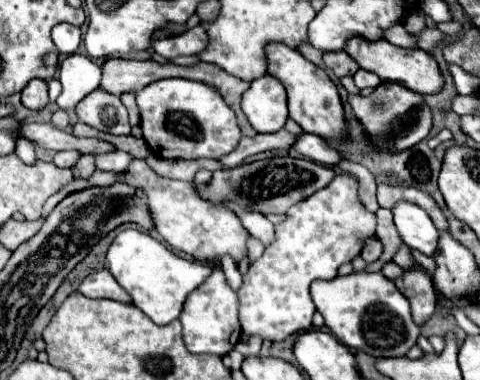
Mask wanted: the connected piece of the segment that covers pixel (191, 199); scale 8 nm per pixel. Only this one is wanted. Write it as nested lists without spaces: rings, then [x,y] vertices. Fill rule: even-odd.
[[[134,159],[130,163],[130,167],[126,169],[124,183],[142,187],[146,191],[154,227],[162,235],[162,239],[174,249],[184,251],[204,263],[220,263],[224,255],[230,255],[238,263],[242,257],[248,255],[246,243],[250,239],[250,233],[246,231],[238,215],[234,215],[226,207],[216,207],[200,199],[190,183],[160,177],[142,159]]]

